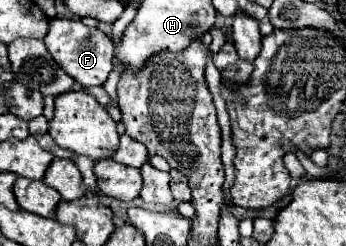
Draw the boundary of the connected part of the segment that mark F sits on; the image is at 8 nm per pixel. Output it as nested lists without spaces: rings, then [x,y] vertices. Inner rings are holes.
[[[54,18],[50,22],[50,30],[44,38],[44,44],[52,54],[52,58],[62,66],[62,70],[82,86],[102,86],[112,70],[112,58],[114,58],[112,40],[98,28],[84,26],[80,20]]]

